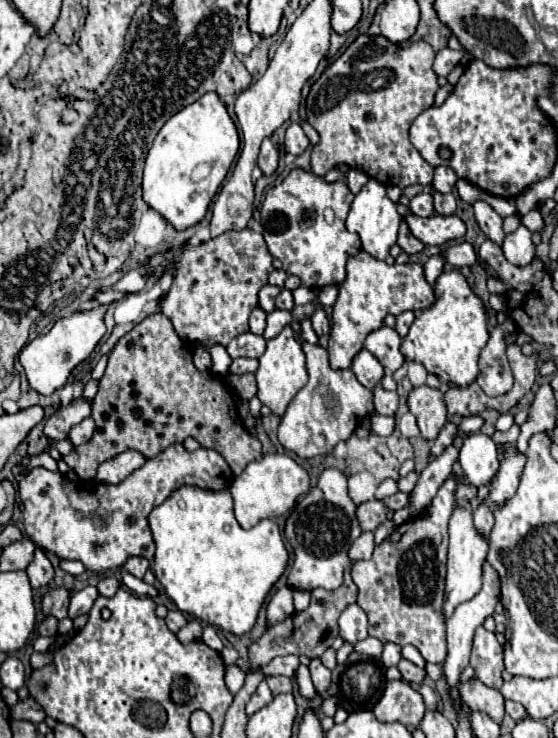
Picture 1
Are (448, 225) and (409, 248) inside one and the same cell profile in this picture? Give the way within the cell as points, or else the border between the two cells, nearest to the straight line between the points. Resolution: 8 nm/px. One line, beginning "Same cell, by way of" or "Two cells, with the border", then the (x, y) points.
Two cells, with the border (403, 221), (408, 225), (408, 230), (418, 240), (420, 240), (422, 244), (425, 245)

